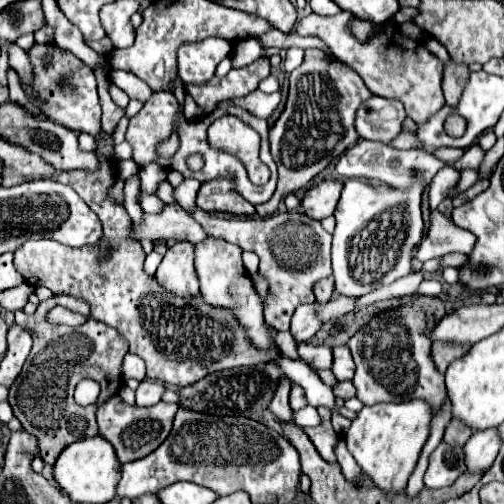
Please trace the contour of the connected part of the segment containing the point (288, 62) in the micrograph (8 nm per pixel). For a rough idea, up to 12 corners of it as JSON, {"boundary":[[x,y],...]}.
{"boundary":[[288,48],[284,70],[290,74],[304,60],[304,48]]}

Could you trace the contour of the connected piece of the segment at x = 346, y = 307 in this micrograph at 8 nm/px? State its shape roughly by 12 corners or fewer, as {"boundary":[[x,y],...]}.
{"boundary":[[332,296],[320,306],[322,322],[344,316],[356,308],[354,298]]}

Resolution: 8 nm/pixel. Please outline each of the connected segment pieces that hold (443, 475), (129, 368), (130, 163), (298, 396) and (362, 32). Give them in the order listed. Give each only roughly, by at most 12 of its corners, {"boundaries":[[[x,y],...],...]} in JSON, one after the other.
{"boundaries":[[[444,440],[430,454],[428,488],[452,486],[466,470],[464,450]],[[128,354],[122,364],[122,380],[146,378],[144,360]],[[133,159],[119,160],[118,177],[124,181],[140,167]],[[292,384],[290,406],[302,410],[308,400],[298,384]],[[354,20],[352,32],[360,40],[372,36],[372,24]]]}

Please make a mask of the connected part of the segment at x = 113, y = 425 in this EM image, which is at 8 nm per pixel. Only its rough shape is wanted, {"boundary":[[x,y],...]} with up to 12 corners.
{"boundary":[[178,404],[98,406],[118,460],[148,456],[172,430]]}

